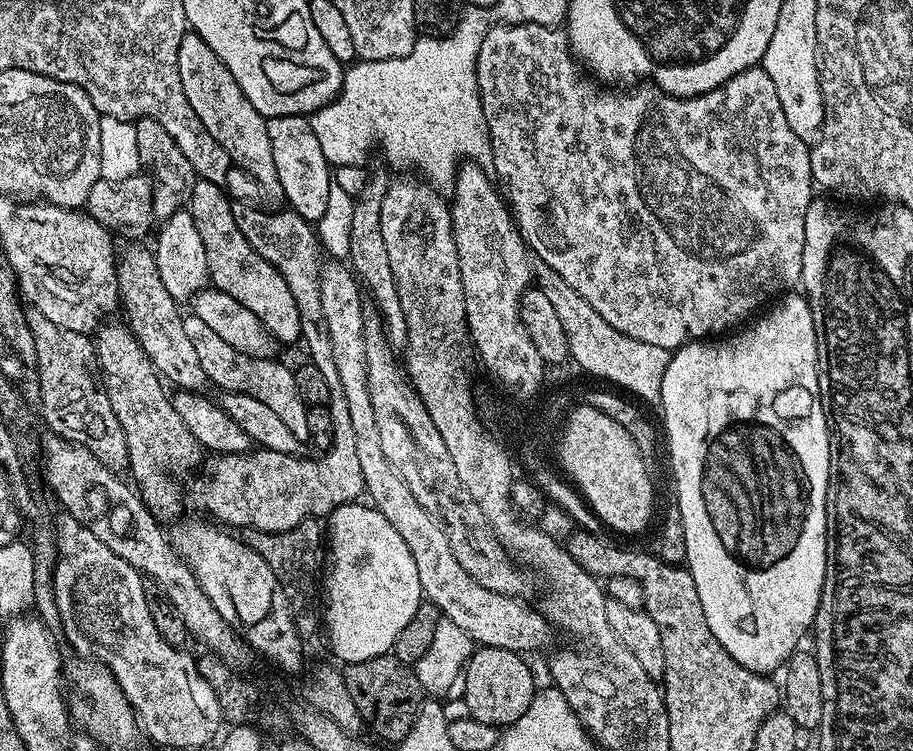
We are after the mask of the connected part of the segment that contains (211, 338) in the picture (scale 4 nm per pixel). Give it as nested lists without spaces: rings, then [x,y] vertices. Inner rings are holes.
[[[185,315],[184,325],[186,334],[195,352],[198,353],[198,362],[202,362],[202,370],[206,370],[211,383],[214,382],[218,387],[224,388],[225,393],[241,392],[250,398],[258,398],[258,402],[270,406],[270,410],[274,410],[274,414],[282,418],[285,426],[294,433],[294,438],[302,442],[308,440],[306,414],[309,405],[305,404],[298,394],[298,386],[294,386],[294,371],[291,367],[287,368],[286,365],[279,364],[276,358],[259,360],[234,350],[230,342],[222,342],[222,338],[218,338],[218,334],[214,334],[214,330],[210,330],[210,326],[206,326],[206,322],[202,322],[202,318],[197,316]]]

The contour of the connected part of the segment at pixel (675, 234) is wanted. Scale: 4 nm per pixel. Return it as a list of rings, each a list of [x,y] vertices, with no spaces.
[[[496,22],[488,29],[488,32],[492,36],[492,104],[490,104],[490,120],[486,120],[486,126],[488,127],[488,137],[492,143],[491,167],[496,168],[495,179],[499,181],[502,188],[502,183],[504,183],[505,189],[503,188],[503,191],[506,193],[506,200],[510,205],[516,226],[520,230],[520,235],[524,237],[525,244],[534,253],[535,259],[541,264],[550,266],[550,270],[562,274],[562,278],[566,278],[566,282],[570,282],[570,286],[574,286],[574,290],[578,290],[578,294],[582,294],[582,298],[586,298],[586,302],[590,302],[590,306],[594,306],[594,310],[598,310],[598,314],[602,314],[602,318],[606,318],[606,322],[610,322],[610,326],[614,326],[614,330],[618,330],[638,342],[650,342],[650,346],[662,346],[669,350],[675,350],[690,340],[712,338],[717,334],[727,333],[729,330],[743,325],[753,313],[763,309],[773,298],[787,293],[791,289],[788,288],[791,284],[794,286],[800,284],[802,250],[806,246],[806,210],[814,199],[814,192],[812,192],[814,181],[810,170],[812,154],[809,145],[804,144],[802,138],[798,138],[798,134],[794,134],[794,130],[790,128],[790,122],[786,122],[786,114],[782,114],[782,102],[778,102],[778,90],[774,90],[774,82],[770,82],[770,74],[766,74],[763,67],[757,66],[748,68],[745,72],[739,72],[737,76],[730,78],[722,86],[701,96],[671,96],[669,92],[664,92],[658,85],[651,82],[637,83],[632,86],[637,86],[637,88],[632,88],[629,92],[604,92],[605,85],[593,79],[582,67],[581,61],[576,59],[572,45],[568,42],[567,31],[563,27],[551,28],[537,24],[501,24]]]

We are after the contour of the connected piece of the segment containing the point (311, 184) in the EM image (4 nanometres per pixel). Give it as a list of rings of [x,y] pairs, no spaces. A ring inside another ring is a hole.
[[[307,115],[270,116],[267,117],[270,146],[274,150],[274,166],[284,191],[283,199],[289,200],[291,211],[297,212],[302,219],[317,222],[326,211],[327,198],[333,190],[333,169],[330,167],[326,154],[322,154],[322,146],[318,146],[318,138],[314,138],[312,121]]]

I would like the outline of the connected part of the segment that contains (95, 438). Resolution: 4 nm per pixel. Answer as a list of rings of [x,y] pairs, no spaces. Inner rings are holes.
[[[29,307],[26,311],[26,322],[30,326],[30,334],[34,334],[34,350],[36,358],[34,367],[40,375],[40,412],[48,423],[49,433],[61,436],[64,440],[72,440],[80,444],[98,462],[102,462],[111,471],[123,473],[128,468],[128,443],[122,426],[118,426],[118,418],[114,414],[114,406],[110,406],[110,398],[98,375],[96,367],[96,345],[85,333],[66,330],[62,326],[54,326],[50,318],[46,318],[37,308]]]

